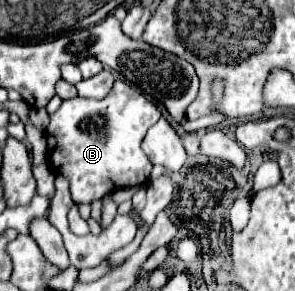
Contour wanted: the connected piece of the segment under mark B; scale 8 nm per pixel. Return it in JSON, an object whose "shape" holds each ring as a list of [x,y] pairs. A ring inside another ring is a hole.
{"shape":[[[117,79],[104,100],[72,98],[50,116],[46,140],[50,150],[50,166],[64,174],[70,182],[70,194],[76,204],[92,202],[104,194],[148,182],[152,162],[142,150],[146,130],[160,118],[160,108],[130,82]],[[102,122],[102,126],[98,126]]]}

